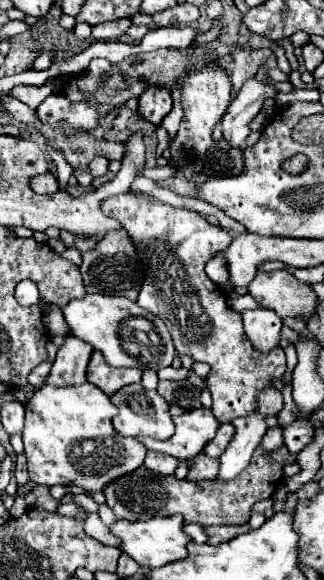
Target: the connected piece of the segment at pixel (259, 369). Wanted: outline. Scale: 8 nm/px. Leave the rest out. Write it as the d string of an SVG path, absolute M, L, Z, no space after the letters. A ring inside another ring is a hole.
M147 194L113 196L103 200L101 208L103 214L123 224L145 266L145 282L137 304L165 322L179 356L187 354L211 366L207 388L213 394L211 410L215 418L219 422L231 422L237 416L253 414L259 392L273 386L273 378L283 376L285 352L283 348L275 348L271 354L259 354L245 338L241 314L229 308L223 290L211 282L203 270L209 258L229 246L231 236L219 226L209 224L201 214L173 208ZM171 258L177 258L183 266L169 264Z

